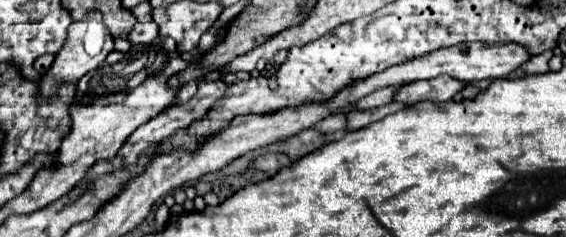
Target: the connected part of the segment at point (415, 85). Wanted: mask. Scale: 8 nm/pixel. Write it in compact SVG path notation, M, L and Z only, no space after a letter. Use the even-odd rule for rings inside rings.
M438 75L434 79L420 80L403 85L394 96L394 100L399 101L404 99L403 103L409 106L417 103L417 101L424 101L424 99L434 101L434 103L442 103L442 101L450 101L464 87L466 87L466 83L460 81L460 79L456 79L456 77ZM411 89L426 89L426 91L414 91L413 94ZM398 94L407 94L408 100Z

